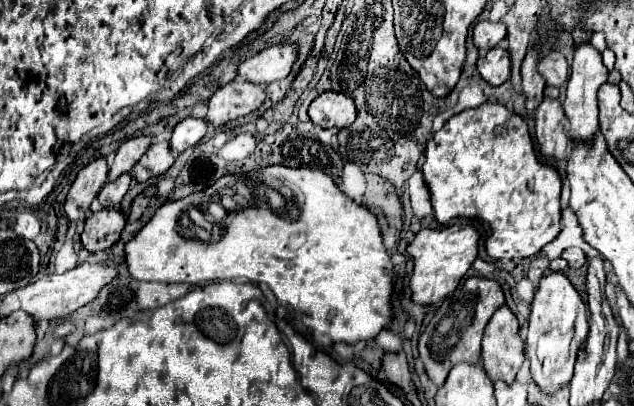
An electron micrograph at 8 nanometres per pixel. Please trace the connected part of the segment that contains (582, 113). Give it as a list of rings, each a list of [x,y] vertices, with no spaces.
[[[581,43],[575,49],[575,59],[571,65],[571,77],[567,83],[567,99],[563,103],[565,113],[569,117],[569,137],[571,139],[591,139],[599,129],[597,121],[597,91],[607,81],[607,67],[601,61],[601,53],[595,51],[589,43]]]

